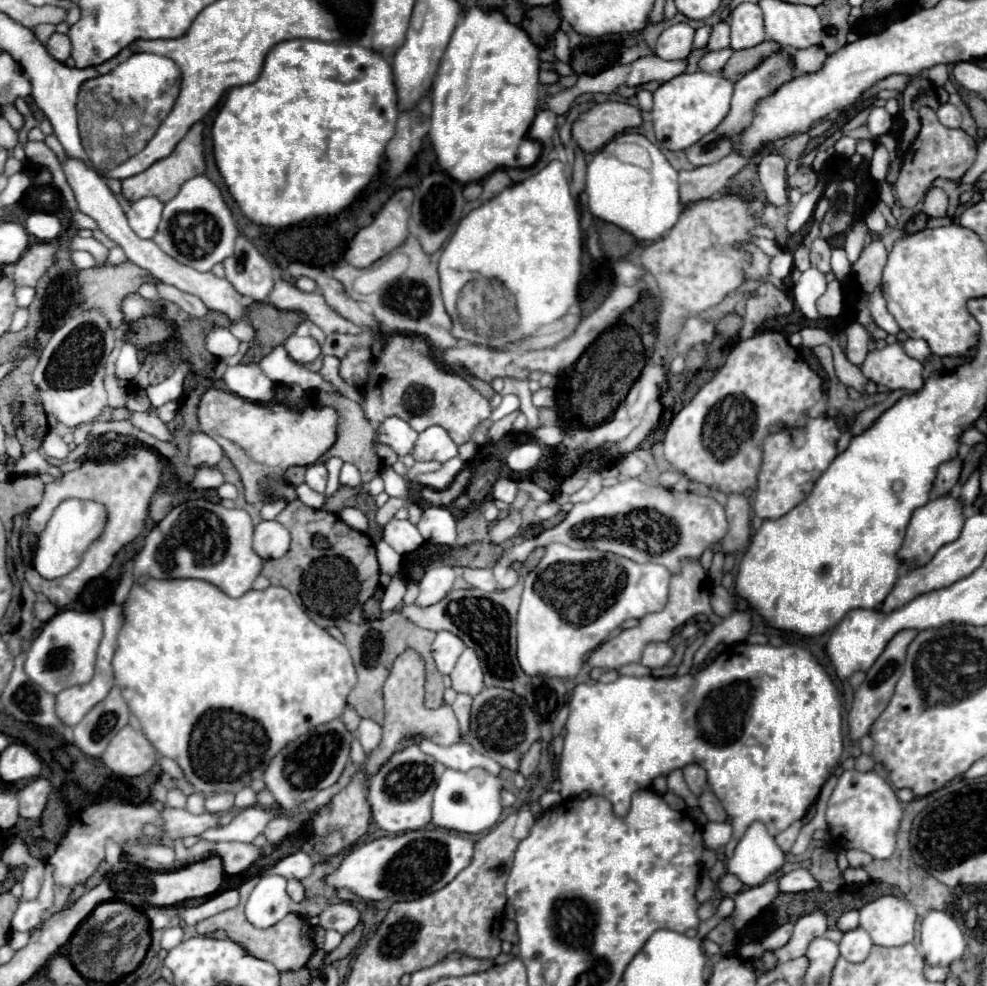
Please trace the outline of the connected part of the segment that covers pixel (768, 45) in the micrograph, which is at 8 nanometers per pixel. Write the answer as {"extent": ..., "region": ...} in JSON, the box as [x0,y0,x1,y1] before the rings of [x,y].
{"extent":[722,40,780,82],"region":[[[766,40],[754,48],[746,48],[746,50],[738,50],[730,56],[730,60],[726,62],[722,76],[730,82],[740,80],[740,76],[744,76],[746,72],[750,72],[752,68],[756,68],[764,58],[768,58],[772,52],[776,52],[776,48],[780,48],[776,42]]]}

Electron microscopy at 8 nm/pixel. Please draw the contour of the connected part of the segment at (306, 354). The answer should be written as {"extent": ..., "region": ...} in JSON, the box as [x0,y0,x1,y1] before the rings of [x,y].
{"extent":[284,336,320,364],"region":[[[290,336],[284,342],[284,348],[300,364],[312,364],[320,356],[320,344],[314,338],[310,338],[310,336],[306,336],[306,338]]]}

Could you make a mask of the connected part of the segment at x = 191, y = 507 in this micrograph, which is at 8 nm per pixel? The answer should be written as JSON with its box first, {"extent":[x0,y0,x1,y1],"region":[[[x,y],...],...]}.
{"extent":[132,498,264,598],"region":[[[202,498],[188,500],[188,502],[172,508],[170,514],[162,522],[158,522],[146,536],[146,544],[134,560],[134,570],[132,570],[134,584],[144,584],[148,578],[154,578],[154,580],[196,578],[196,580],[214,584],[216,588],[220,588],[224,594],[228,594],[232,598],[238,598],[252,588],[252,582],[256,580],[256,576],[260,574],[260,568],[264,564],[260,560],[260,556],[256,556],[256,552],[252,552],[252,532],[254,532],[254,524],[252,524],[248,512],[228,510],[220,504],[212,504]]]}

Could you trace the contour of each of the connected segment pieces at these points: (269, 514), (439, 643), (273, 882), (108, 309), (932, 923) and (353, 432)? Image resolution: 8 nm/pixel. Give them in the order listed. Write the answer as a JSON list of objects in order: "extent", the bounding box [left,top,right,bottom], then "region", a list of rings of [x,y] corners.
[{"extent":[260,500,286,520],"region":[[[278,500],[278,502],[270,502],[270,504],[264,504],[262,510],[260,510],[262,520],[274,520],[274,518],[282,512],[284,506],[286,506],[286,504],[284,504],[282,500]]]},{"extent":[432,632,464,674],"region":[[[438,632],[432,644],[432,658],[436,662],[438,672],[450,674],[462,650],[464,650],[464,642],[458,636],[452,636],[450,632]]]},{"extent":[246,874,300,928],"region":[[[264,874],[246,902],[246,918],[256,928],[268,928],[298,908],[300,904],[292,902],[286,894],[286,880]]]},{"extent":[78,262,158,328],"region":[[[124,262],[120,266],[106,264],[106,266],[94,266],[88,270],[80,270],[78,280],[80,280],[80,286],[84,286],[84,308],[100,308],[108,316],[108,320],[114,328],[118,328],[124,322],[124,312],[122,312],[124,298],[138,292],[138,288],[146,282],[152,282],[152,284],[158,282],[144,268],[140,268],[132,262]]]},{"extent":[920,912,966,968],"region":[[[928,912],[920,928],[920,948],[930,966],[948,968],[964,956],[966,942],[958,924],[944,912]]]},{"extent":[318,392,382,482],"region":[[[318,392],[318,406],[332,406],[338,410],[340,416],[340,424],[338,424],[338,442],[334,444],[334,448],[326,454],[328,456],[338,456],[344,462],[350,462],[354,466],[358,466],[358,470],[362,472],[362,480],[370,482],[380,470],[382,470],[382,458],[376,454],[374,448],[374,428],[370,424],[370,420],[364,416],[364,410],[360,404],[348,400],[346,396],[334,392],[334,394],[326,394],[326,392]]]}]

